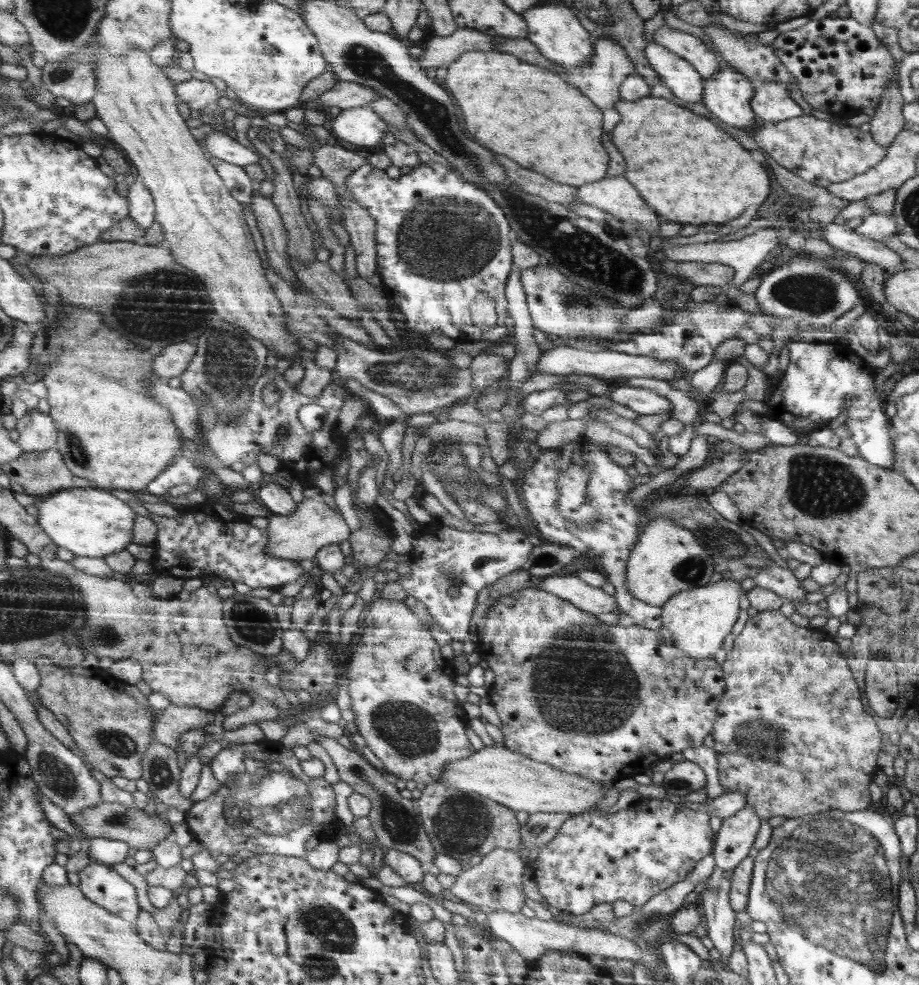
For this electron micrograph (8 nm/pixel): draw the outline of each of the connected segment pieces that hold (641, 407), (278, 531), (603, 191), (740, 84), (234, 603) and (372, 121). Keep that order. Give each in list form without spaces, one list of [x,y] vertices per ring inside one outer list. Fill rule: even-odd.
[[[632,385],[618,386],[608,393],[608,400],[622,404],[641,415],[661,415],[672,412],[670,400],[656,394],[649,388],[638,388]]]
[[[320,497],[304,498],[297,504],[296,510],[288,516],[272,514],[267,519],[268,527],[265,532],[270,536],[267,551],[270,556],[284,558],[284,560],[299,562],[306,558],[314,559],[322,547],[329,546],[330,543],[342,543],[352,534],[340,511],[332,509]]]
[[[606,178],[577,186],[577,201],[610,213],[622,222],[641,225],[656,233],[661,225],[660,216],[650,208],[638,190],[624,178]]]
[[[721,63],[716,74],[705,78],[702,104],[713,116],[734,128],[750,131],[755,112],[750,106],[754,88],[748,78],[730,64]]]
[[[250,592],[246,594],[235,593],[225,602],[225,618],[229,634],[239,645],[266,657],[277,655],[283,650],[283,628],[279,625],[275,606],[267,598],[254,597]]]
[[[369,105],[341,110],[331,120],[330,129],[337,138],[357,146],[377,146],[388,134],[388,124],[378,113],[374,114]]]

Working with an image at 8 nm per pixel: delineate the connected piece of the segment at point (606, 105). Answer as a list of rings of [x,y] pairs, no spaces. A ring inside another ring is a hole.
[[[606,36],[606,38],[596,38],[594,44],[596,44],[596,54],[577,68],[583,76],[578,88],[582,88],[582,92],[586,92],[586,96],[590,96],[590,100],[594,100],[598,108],[602,108],[602,112],[606,112],[606,132],[612,134],[616,124],[620,124],[620,114],[616,114],[614,110],[614,102],[621,100],[620,86],[630,75],[637,72],[637,68],[629,54],[616,40],[610,40]]]

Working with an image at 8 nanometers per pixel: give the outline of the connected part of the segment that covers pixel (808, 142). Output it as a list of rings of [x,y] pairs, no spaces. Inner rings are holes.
[[[802,114],[798,118],[778,122],[765,122],[763,126],[751,130],[750,134],[760,152],[768,154],[774,162],[802,180],[819,187],[853,179],[854,176],[876,167],[888,154],[888,148],[877,144],[869,131],[862,132],[859,127],[850,125],[840,127],[812,114]]]

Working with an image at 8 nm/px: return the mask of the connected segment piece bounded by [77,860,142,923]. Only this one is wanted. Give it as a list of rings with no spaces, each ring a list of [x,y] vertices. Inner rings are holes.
[[[91,862],[78,873],[82,892],[110,912],[136,923],[142,912],[136,886],[106,863]]]

